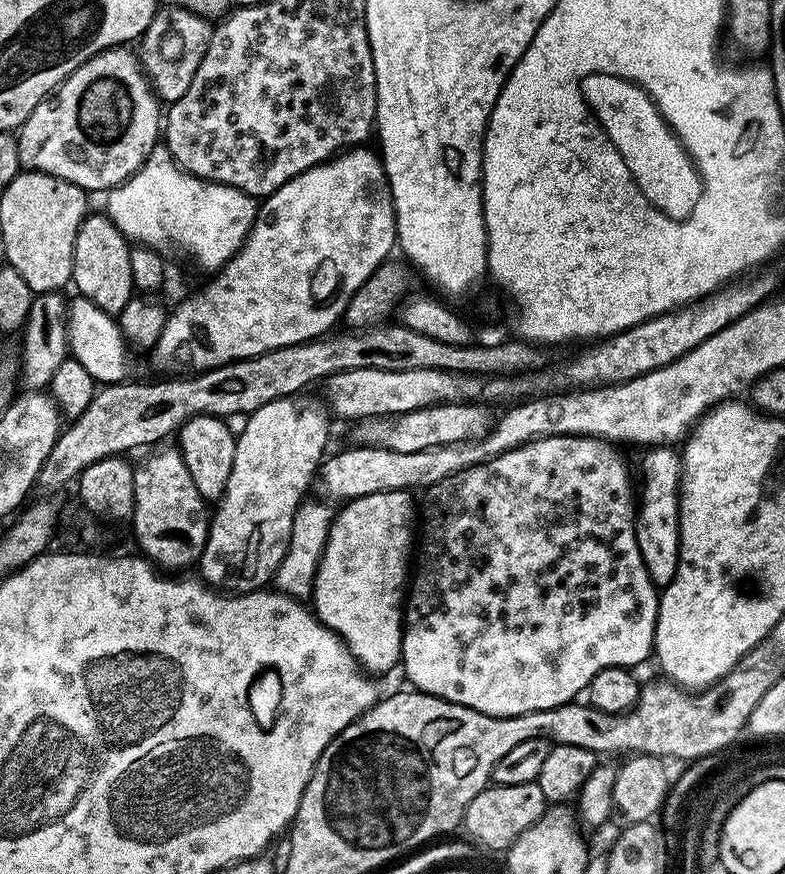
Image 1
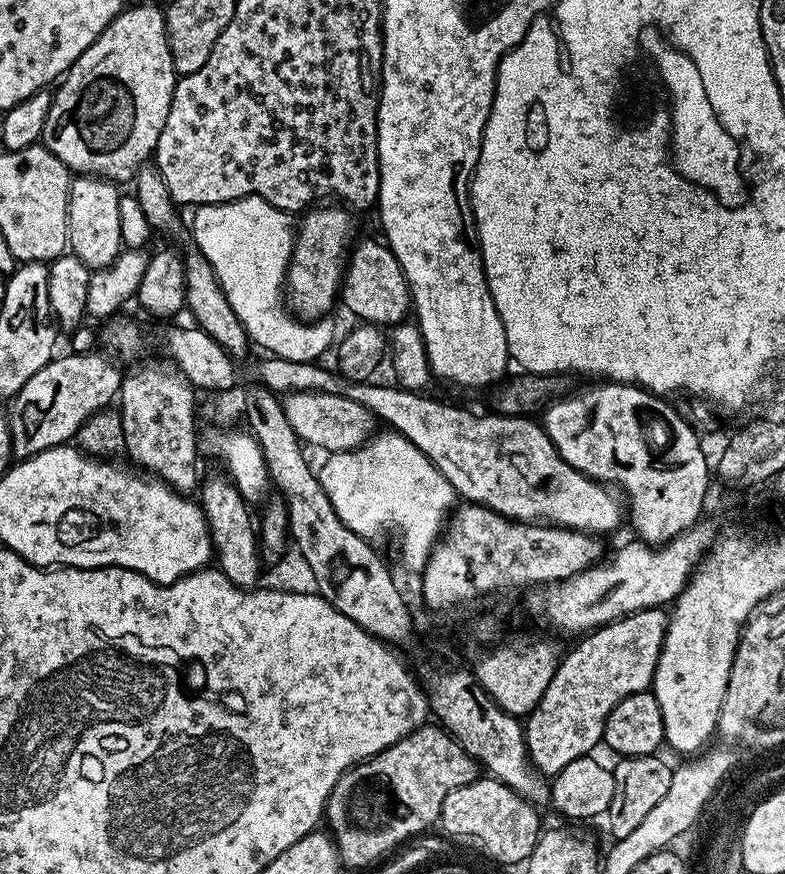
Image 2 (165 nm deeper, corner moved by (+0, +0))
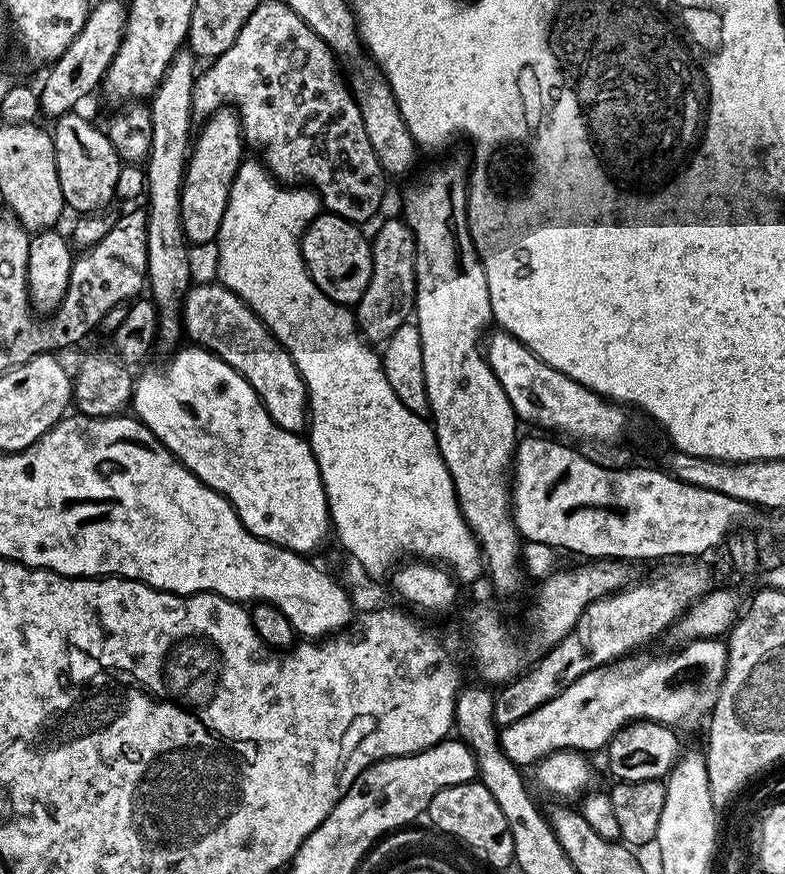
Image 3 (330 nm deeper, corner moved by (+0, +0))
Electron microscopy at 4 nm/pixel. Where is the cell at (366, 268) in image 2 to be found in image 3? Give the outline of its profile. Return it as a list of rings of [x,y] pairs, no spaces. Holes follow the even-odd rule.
[[[321,211],[300,237],[300,249],[310,278],[335,302],[345,306],[355,306],[366,293],[372,272],[372,246],[369,237],[364,237],[361,225],[336,216],[333,212]]]

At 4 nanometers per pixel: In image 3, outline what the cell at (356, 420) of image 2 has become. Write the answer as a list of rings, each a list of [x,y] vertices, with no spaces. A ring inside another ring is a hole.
[[[219,282],[191,285],[184,298],[181,319],[184,323],[185,333],[187,336],[189,334],[193,343],[215,353],[250,382],[251,388],[259,394],[260,400],[266,406],[267,413],[270,414],[270,418],[273,418],[276,425],[291,432],[300,432],[307,427],[308,394],[305,390],[305,383],[302,382],[301,375],[294,366],[293,359],[265,324],[229,288]]]

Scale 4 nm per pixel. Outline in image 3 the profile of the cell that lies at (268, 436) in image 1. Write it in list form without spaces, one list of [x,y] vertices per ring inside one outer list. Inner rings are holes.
[[[400,218],[386,221],[371,239],[372,272],[370,284],[354,306],[356,324],[367,343],[380,346],[405,323],[416,305],[416,239]]]

